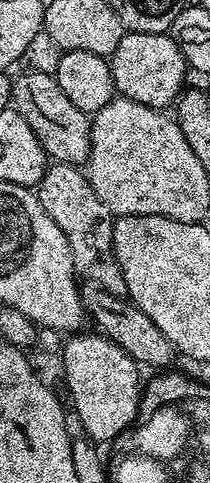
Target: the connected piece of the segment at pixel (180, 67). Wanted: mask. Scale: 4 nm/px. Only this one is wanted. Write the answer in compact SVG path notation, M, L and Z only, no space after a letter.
M126 31L108 62L115 92L121 98L140 101L140 105L159 109L169 108L169 103L171 106L177 100L184 90L182 82L188 76L186 58L180 53L176 41L166 33L157 35Z

